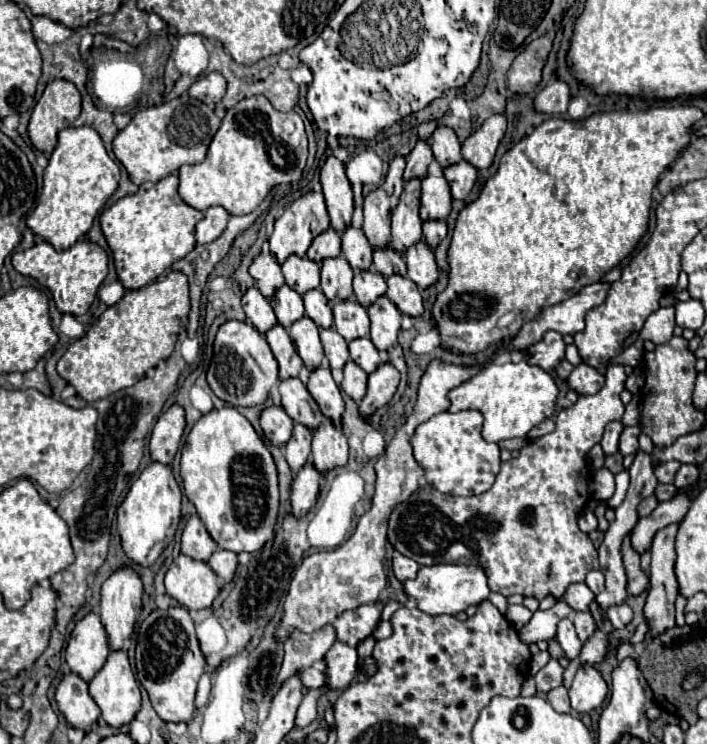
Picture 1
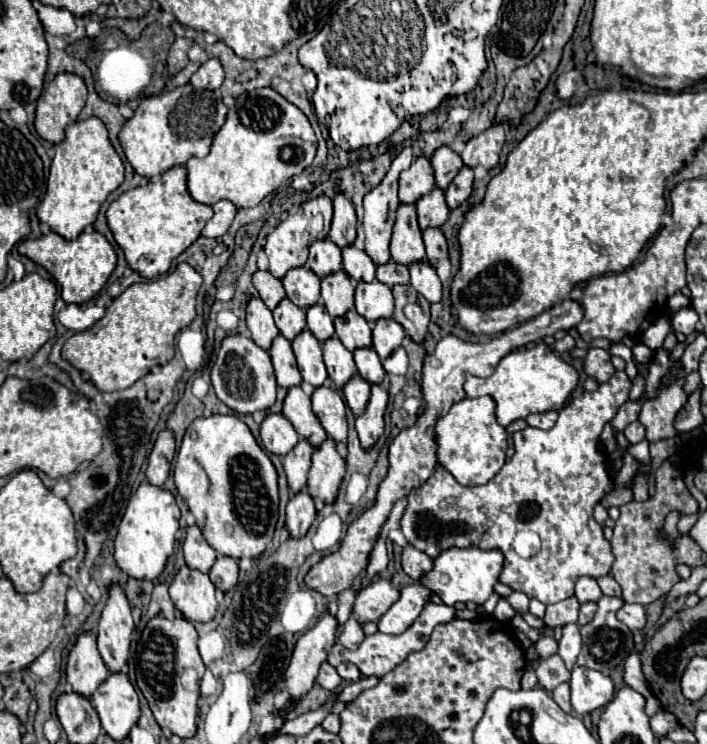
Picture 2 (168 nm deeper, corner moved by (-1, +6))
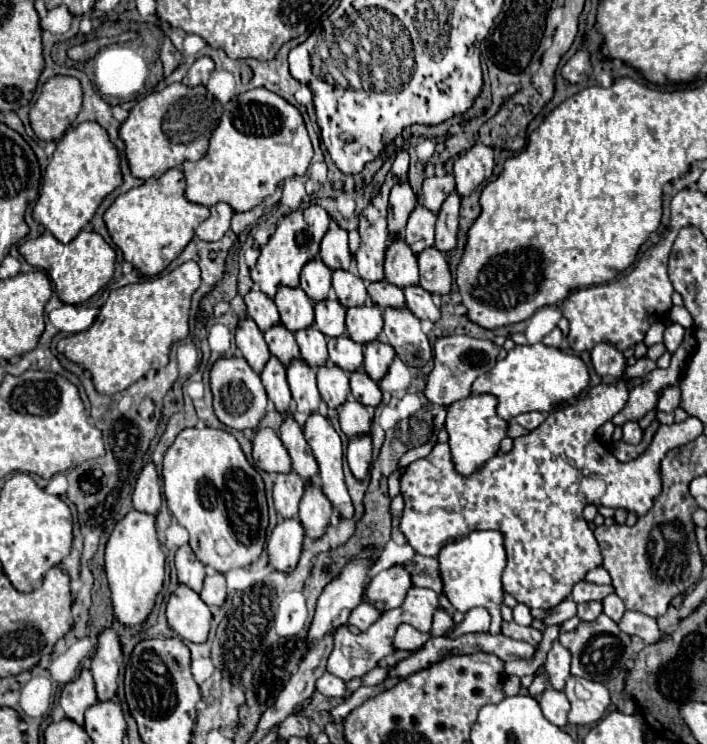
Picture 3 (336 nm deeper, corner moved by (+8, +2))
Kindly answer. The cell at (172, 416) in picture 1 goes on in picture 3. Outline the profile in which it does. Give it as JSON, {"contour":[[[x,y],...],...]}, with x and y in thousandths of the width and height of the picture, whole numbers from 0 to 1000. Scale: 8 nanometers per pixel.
{"contour":[[[211,621],[199,640],[194,642],[194,653],[188,661],[188,683],[205,691],[225,691],[228,683],[228,656],[225,656],[225,640],[219,632],[219,624]]]}

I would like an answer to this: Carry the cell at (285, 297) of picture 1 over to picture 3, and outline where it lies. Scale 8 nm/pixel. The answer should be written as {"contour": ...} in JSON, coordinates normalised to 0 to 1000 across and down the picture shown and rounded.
{"contour":[[[397,435],[392,441],[383,441],[375,446],[375,460],[380,465],[383,478],[389,478],[400,492],[409,492],[414,484],[423,481],[423,468],[417,460],[417,452],[412,446],[403,446]]]}

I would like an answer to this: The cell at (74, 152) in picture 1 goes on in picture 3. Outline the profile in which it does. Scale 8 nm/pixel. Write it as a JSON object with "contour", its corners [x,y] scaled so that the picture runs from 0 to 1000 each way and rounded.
{"contour":[[[117,164],[92,177],[64,228],[58,261],[47,280],[47,293],[61,301],[89,328],[100,325],[120,301],[129,298],[134,282],[151,261],[171,250],[171,210],[154,188],[149,172],[137,164]]]}

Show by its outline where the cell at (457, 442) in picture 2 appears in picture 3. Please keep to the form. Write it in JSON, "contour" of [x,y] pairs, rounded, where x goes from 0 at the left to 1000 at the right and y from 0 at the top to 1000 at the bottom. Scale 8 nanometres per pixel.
{"contour":[[[675,530],[646,538],[635,546],[632,554],[632,581],[635,581],[635,599],[638,613],[644,621],[646,634],[655,640],[669,637],[680,624],[697,616],[706,608],[709,591],[717,586],[717,565],[703,559],[703,535],[697,530]]]}

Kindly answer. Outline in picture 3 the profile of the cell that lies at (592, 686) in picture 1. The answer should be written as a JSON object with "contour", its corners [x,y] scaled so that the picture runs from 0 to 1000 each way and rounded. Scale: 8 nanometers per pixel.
{"contour":[[[808,909],[802,914],[799,933],[808,944],[805,970],[813,976],[842,973],[853,965],[859,949],[864,946],[861,927],[850,917],[822,914],[816,909]]]}

